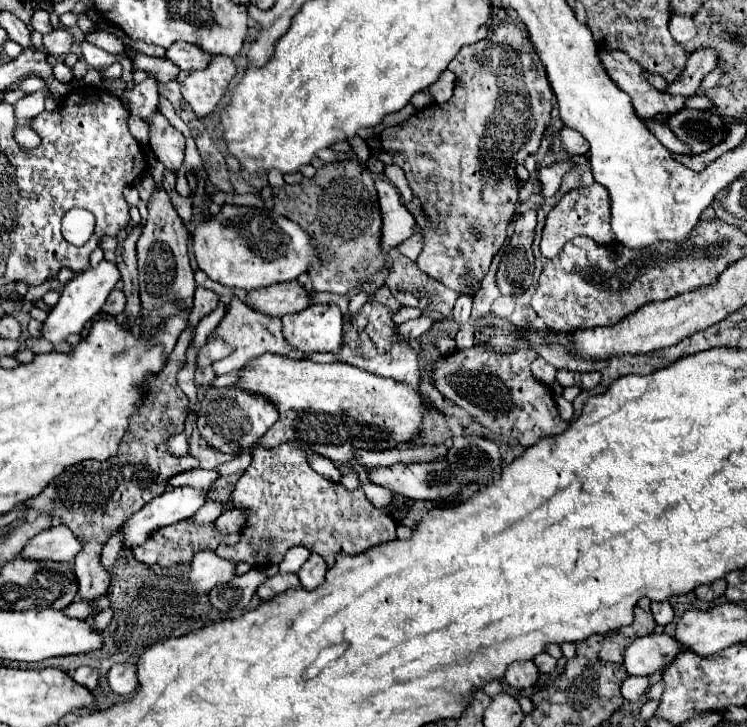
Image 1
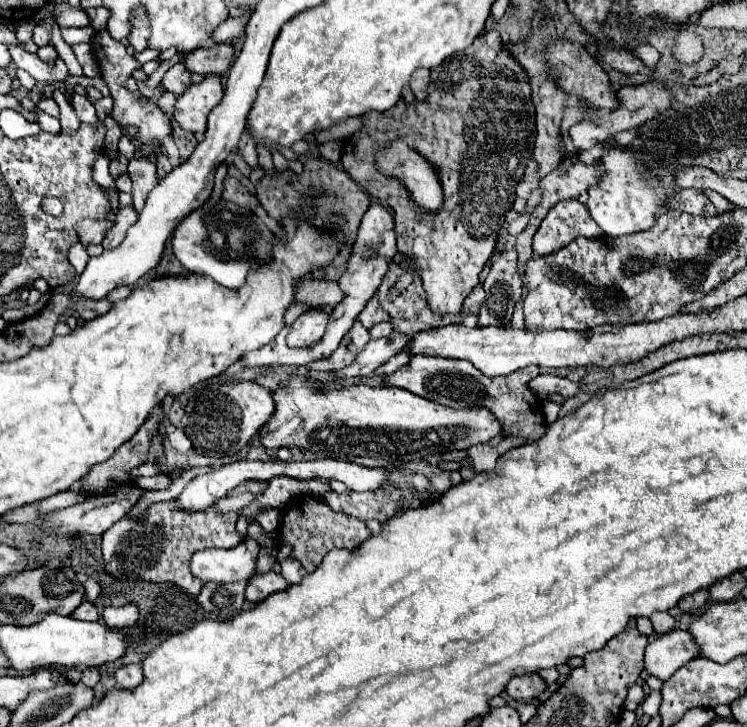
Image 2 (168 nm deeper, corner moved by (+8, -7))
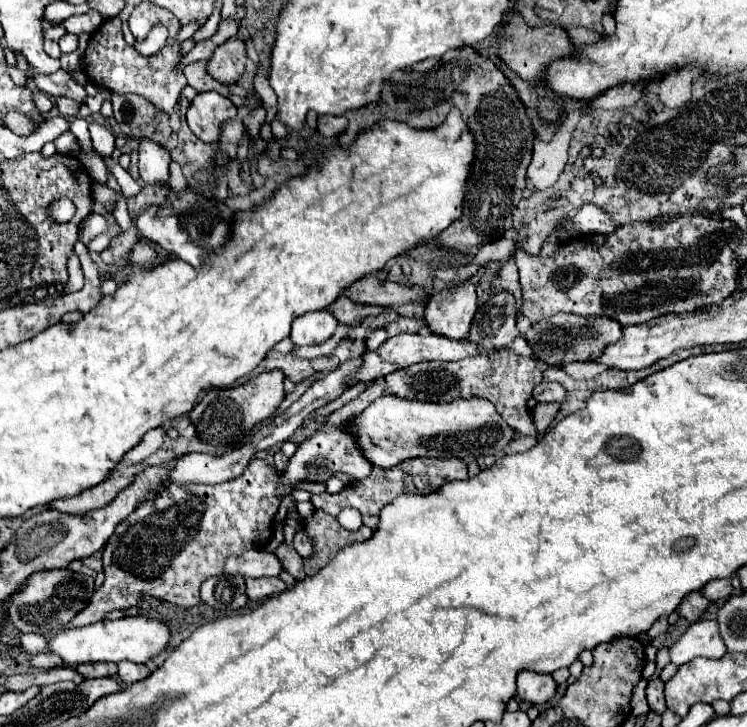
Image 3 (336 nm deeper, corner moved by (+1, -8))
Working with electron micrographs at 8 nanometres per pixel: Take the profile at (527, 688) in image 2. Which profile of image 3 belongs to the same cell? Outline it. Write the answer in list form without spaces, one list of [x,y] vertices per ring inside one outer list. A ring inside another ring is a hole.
[[[524,670],[518,674],[518,698],[530,704],[544,704],[556,694],[556,682],[550,674]]]

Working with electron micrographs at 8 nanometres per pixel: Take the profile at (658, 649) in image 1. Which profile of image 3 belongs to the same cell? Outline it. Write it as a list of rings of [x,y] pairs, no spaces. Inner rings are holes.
[[[700,620],[694,622],[684,636],[672,646],[670,660],[676,666],[682,666],[690,662],[696,656],[704,658],[722,658],[726,654],[726,646],[718,632],[716,620]]]

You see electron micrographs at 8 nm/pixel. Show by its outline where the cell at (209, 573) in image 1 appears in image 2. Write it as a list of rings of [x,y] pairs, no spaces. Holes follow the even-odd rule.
[[[249,537],[233,549],[197,551],[191,559],[191,573],[201,583],[233,583],[251,579],[260,548],[258,542]]]

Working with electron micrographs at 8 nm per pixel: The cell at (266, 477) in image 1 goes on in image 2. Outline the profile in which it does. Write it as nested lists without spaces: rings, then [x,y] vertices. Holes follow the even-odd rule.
[[[299,495],[293,501],[289,501],[289,509],[283,511],[283,525],[281,525],[281,539],[285,545],[291,545],[291,557],[301,561],[303,567],[307,569],[307,573],[313,573],[315,567],[321,563],[321,559],[325,557],[327,551],[331,549],[347,549],[353,551],[355,547],[359,547],[363,541],[367,541],[371,537],[371,529],[367,527],[365,521],[345,515],[345,513],[337,513],[333,511],[323,499],[311,497],[311,495]]]

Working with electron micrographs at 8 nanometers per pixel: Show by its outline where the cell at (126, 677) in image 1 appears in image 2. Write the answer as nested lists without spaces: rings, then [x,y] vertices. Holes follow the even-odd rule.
[[[125,665],[115,671],[117,687],[121,689],[135,689],[143,681],[143,671],[141,665]]]

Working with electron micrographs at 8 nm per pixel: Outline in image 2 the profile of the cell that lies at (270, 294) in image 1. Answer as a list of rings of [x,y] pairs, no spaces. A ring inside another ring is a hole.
[[[305,275],[295,289],[295,303],[307,307],[335,307],[341,301],[341,289],[337,283],[317,283],[317,279]]]

